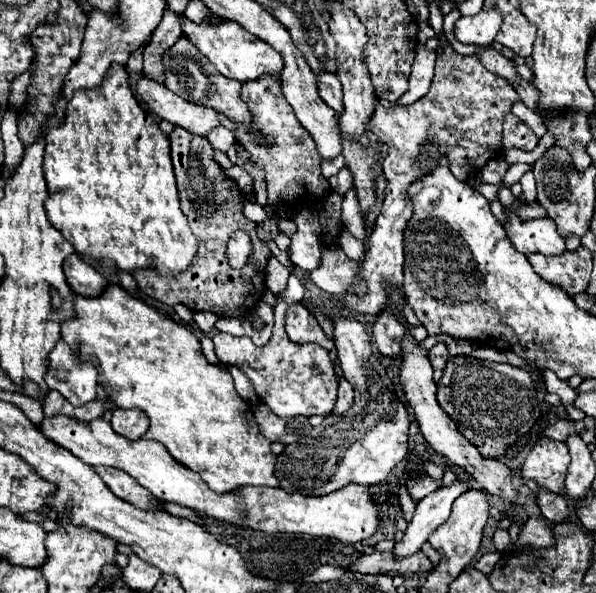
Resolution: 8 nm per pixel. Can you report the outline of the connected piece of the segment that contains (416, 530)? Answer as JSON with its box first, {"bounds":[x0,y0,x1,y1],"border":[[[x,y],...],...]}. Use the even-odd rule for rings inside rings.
{"bounds":[392,480,470,560],"border":[[[456,480],[450,486],[444,486],[432,494],[424,496],[416,504],[416,510],[408,524],[408,530],[404,532],[402,540],[396,542],[396,546],[394,546],[394,552],[392,552],[394,558],[400,560],[400,558],[420,552],[420,548],[428,540],[428,536],[450,516],[452,502],[468,488],[470,488],[470,484]]]}

